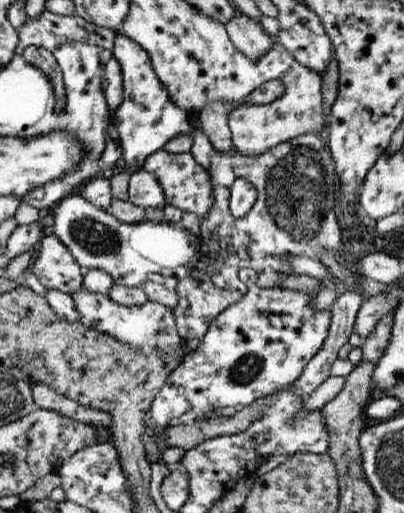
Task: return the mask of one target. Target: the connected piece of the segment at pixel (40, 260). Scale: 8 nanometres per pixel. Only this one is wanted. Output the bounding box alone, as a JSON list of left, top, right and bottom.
[32,231,85,295]

